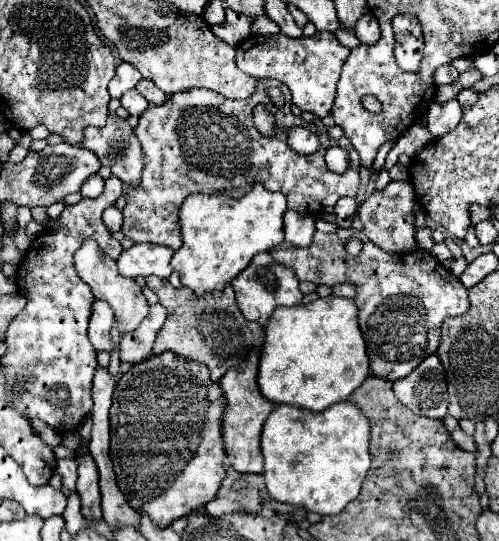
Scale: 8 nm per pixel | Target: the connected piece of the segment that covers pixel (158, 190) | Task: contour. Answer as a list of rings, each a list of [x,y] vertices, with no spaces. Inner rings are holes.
[[[259,80],[257,92],[247,100],[229,100],[211,90],[191,90],[173,94],[167,104],[149,106],[139,118],[135,130],[145,154],[145,168],[139,186],[127,192],[127,204],[123,208],[123,234],[145,236],[131,238],[135,242],[163,244],[173,250],[181,248],[181,228],[175,222],[183,200],[189,194],[227,194],[231,198],[245,196],[255,184],[263,184],[271,192],[283,192],[287,196],[287,208],[315,214],[327,206],[335,206],[343,196],[355,196],[359,188],[359,156],[347,138],[331,140],[321,134],[321,146],[315,154],[297,154],[287,146],[287,130],[297,126],[299,120],[291,114],[291,102],[285,100],[283,108],[275,108],[267,98],[267,88],[273,80]],[[265,104],[275,116],[277,134],[263,136],[253,126],[253,108]],[[331,146],[341,146],[349,154],[349,168],[343,174],[335,174],[325,166],[325,152]]]

